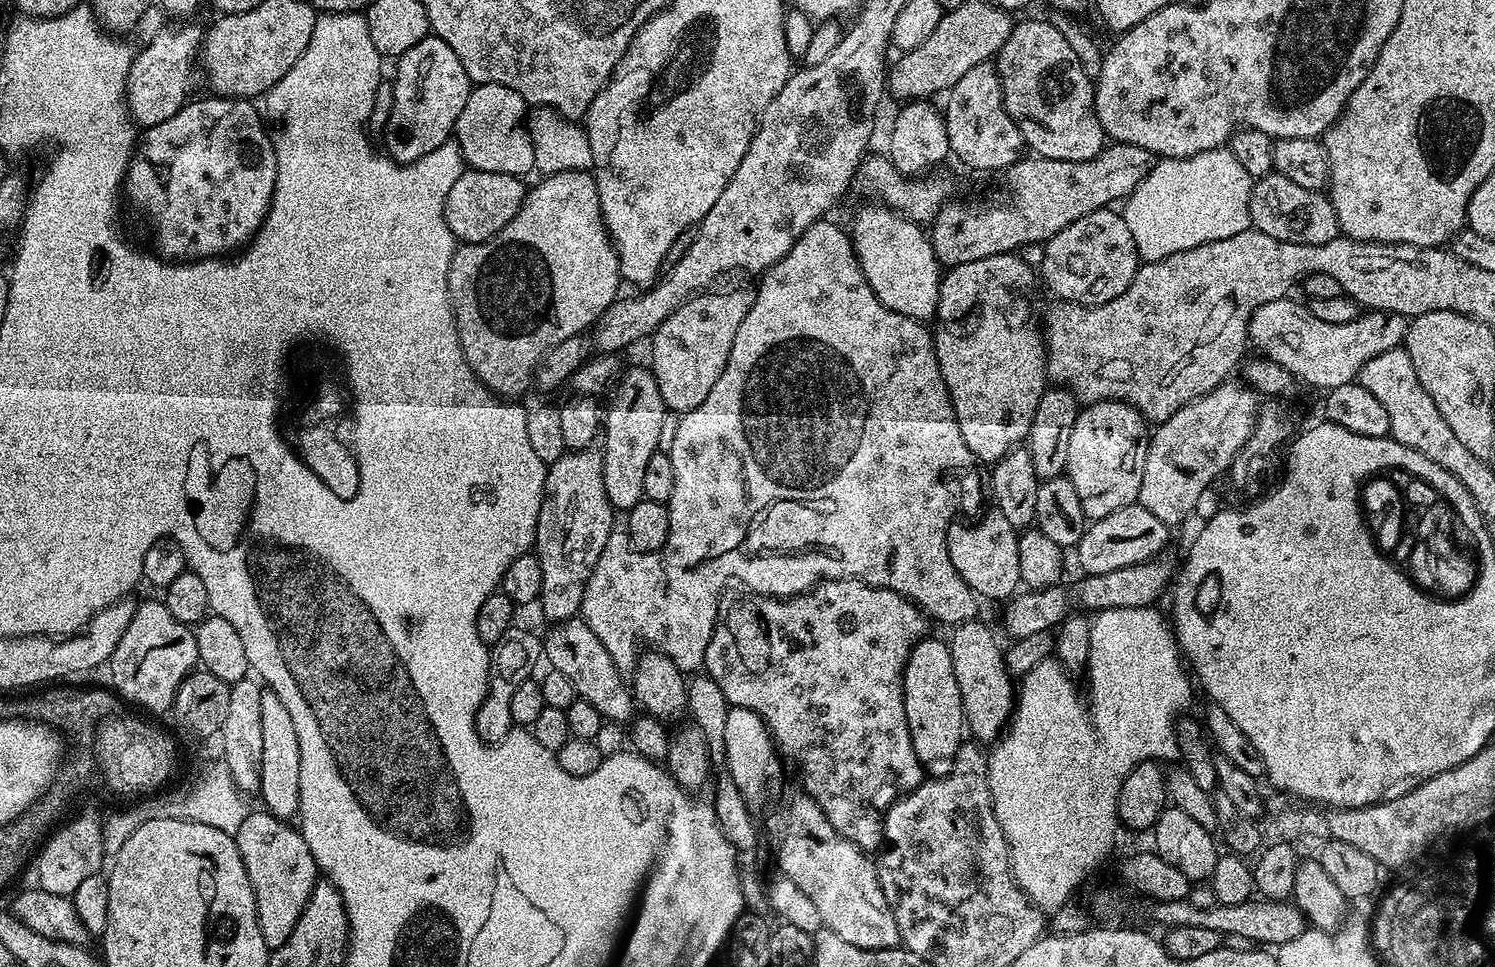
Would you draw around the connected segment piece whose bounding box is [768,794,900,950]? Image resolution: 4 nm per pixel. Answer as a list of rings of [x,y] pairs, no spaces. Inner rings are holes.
[[[799,795],[786,801],[768,820],[768,836],[776,843],[776,860],[780,863],[780,872],[810,896],[821,915],[823,927],[838,934],[838,938],[846,938],[846,942],[866,950],[897,947],[900,944],[898,922],[894,922],[894,914],[886,902],[886,894],[882,894],[876,866],[869,853],[842,838],[842,834],[838,834],[838,830],[830,826],[826,814],[822,814],[820,807],[808,795]]]

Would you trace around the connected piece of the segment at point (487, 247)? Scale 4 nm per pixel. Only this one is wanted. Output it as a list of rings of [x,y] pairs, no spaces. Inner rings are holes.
[[[591,171],[553,172],[545,175],[541,180],[544,180],[541,184],[536,184],[533,188],[531,185],[527,189],[518,214],[514,214],[514,218],[510,218],[510,222],[506,222],[506,226],[502,226],[498,234],[477,244],[461,243],[450,262],[448,293],[452,299],[452,313],[456,319],[456,333],[458,342],[462,346],[462,354],[470,370],[482,381],[484,387],[501,398],[520,398],[528,387],[533,387],[534,373],[540,361],[544,359],[544,355],[554,346],[558,346],[558,342],[566,342],[566,338],[581,335],[585,330],[591,329],[598,317],[618,299],[619,292],[616,291],[619,290],[620,284],[622,285],[620,259],[616,254],[616,246],[608,235],[608,228],[604,225],[595,175]]]

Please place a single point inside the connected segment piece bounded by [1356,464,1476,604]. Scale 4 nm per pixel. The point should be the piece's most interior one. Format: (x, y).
(1400, 512)

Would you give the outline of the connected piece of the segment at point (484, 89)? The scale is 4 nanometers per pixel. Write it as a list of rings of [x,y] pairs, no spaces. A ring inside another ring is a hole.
[[[477,84],[473,87],[470,98],[466,98],[466,106],[462,106],[462,114],[458,114],[454,143],[460,148],[465,165],[478,172],[497,172],[524,178],[527,177],[527,172],[531,173],[536,166],[534,146],[530,142],[526,127],[526,105],[523,98],[510,90],[510,86]]]

